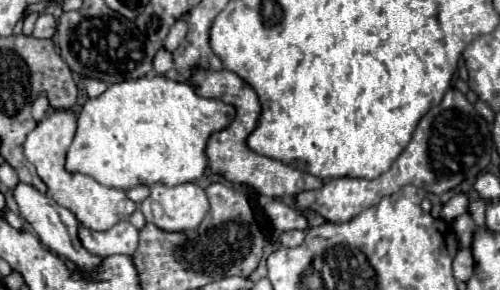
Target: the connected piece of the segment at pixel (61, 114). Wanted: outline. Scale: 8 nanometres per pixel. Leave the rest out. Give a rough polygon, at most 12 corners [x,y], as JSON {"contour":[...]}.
{"contour":[[54,111],[26,137],[24,155],[48,195],[82,227],[108,231],[138,205],[122,189],[64,169],[76,131]]}

